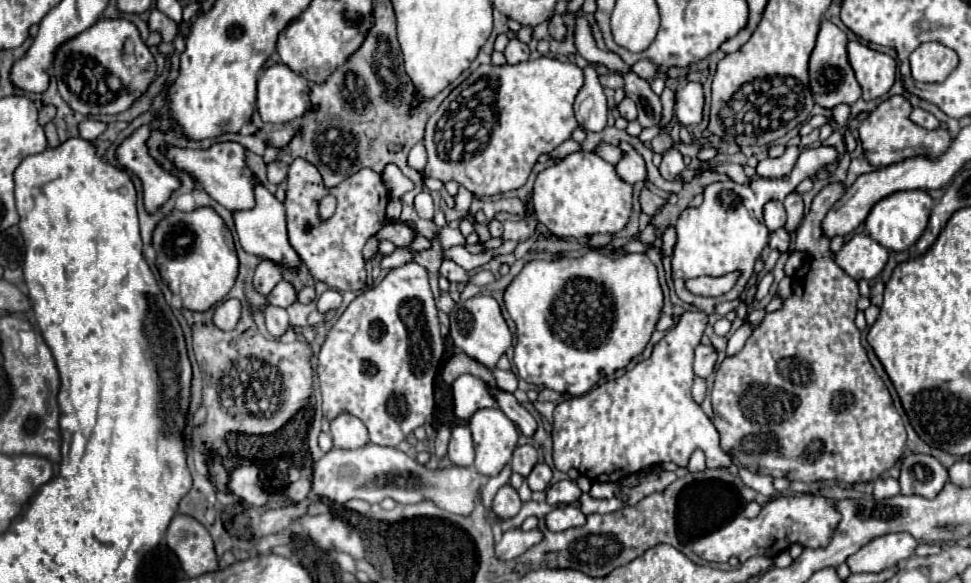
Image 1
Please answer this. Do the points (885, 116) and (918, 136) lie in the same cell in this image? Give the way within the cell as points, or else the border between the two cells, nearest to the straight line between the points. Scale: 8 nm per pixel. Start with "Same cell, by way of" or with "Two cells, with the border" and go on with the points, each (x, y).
Same cell, by way of (911, 128)

